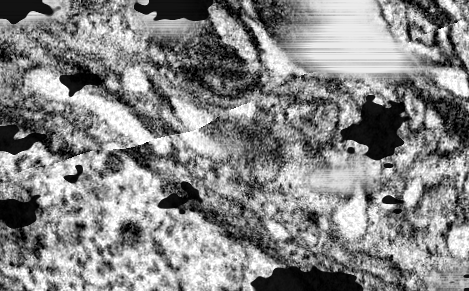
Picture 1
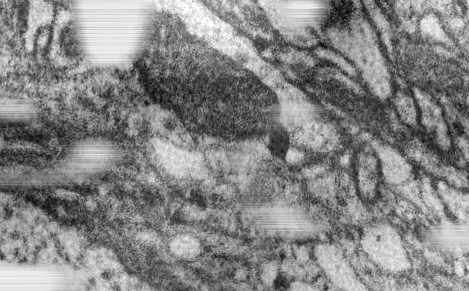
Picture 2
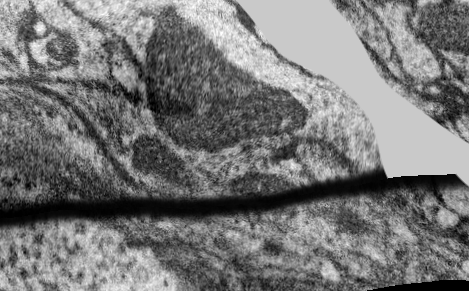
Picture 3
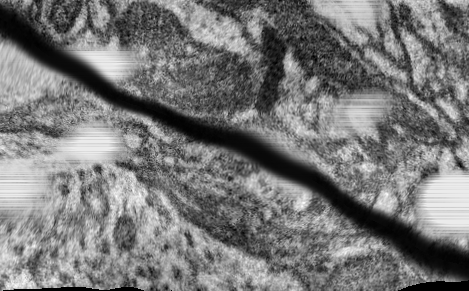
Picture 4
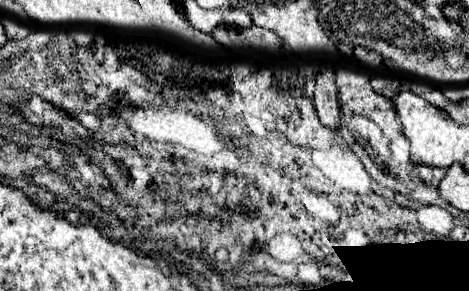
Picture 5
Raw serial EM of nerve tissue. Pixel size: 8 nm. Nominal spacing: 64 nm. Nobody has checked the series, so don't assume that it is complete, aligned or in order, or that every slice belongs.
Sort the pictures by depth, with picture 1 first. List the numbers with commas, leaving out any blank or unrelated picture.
1, 4, 2, 5, 3

